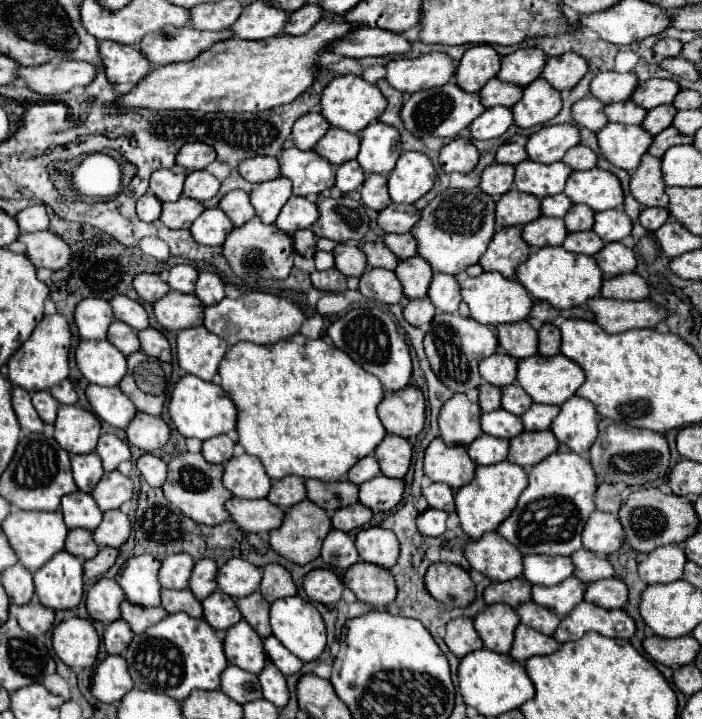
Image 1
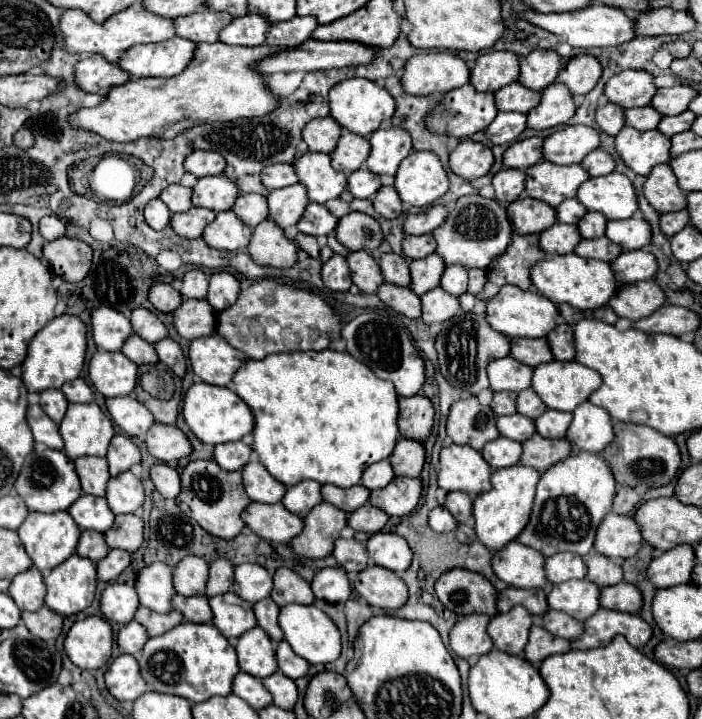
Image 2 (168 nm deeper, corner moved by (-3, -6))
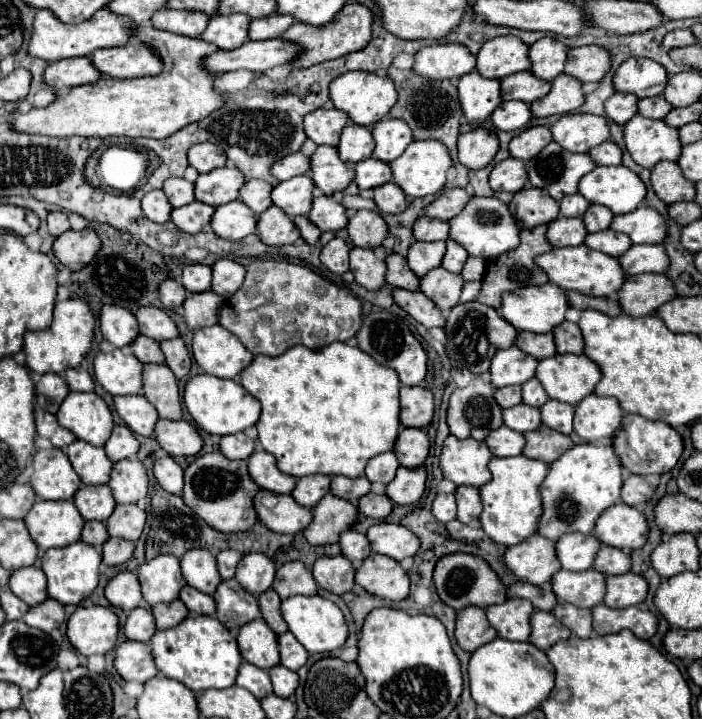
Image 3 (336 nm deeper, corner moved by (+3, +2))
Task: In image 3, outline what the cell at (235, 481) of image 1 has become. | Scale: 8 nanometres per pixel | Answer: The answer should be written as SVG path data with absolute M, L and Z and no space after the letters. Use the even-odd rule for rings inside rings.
M255 451L249 457L249 473L261 489L276 494L290 494L295 487L295 477L279 471L277 461L267 451Z

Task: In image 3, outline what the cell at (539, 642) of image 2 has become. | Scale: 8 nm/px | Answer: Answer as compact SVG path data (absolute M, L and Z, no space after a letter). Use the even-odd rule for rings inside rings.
M535 611L531 617L531 627L533 627L533 633L529 641L543 651L555 645L557 641L571 637L571 631L553 613L547 613L547 611Z

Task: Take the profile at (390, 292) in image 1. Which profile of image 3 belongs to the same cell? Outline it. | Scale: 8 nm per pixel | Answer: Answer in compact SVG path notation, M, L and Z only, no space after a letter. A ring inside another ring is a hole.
M393 289L393 297L401 309L405 309L413 319L417 319L427 329L431 329L431 327L443 329L445 327L443 311L431 299L427 299L421 291Z

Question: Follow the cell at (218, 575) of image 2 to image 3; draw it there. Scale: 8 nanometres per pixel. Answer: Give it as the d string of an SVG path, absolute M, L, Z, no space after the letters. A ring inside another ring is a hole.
M227 549L227 551L221 551L217 555L217 565L219 565L221 579L231 579L235 575L235 569L237 569L237 563L241 561L241 557L243 557L243 553L235 551L235 549Z

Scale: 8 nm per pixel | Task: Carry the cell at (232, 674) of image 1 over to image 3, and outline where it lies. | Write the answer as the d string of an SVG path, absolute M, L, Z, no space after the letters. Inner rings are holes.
M243 663L237 675L237 685L245 687L247 691L251 691L257 699L263 699L267 695L273 693L273 685L269 679L269 673L251 665L251 663Z

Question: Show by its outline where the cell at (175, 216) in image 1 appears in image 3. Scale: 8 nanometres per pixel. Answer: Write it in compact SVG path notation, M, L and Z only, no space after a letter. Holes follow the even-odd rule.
M193 201L185 207L173 209L171 219L185 233L199 233L211 223L213 213L215 213L215 207L201 203L201 201Z

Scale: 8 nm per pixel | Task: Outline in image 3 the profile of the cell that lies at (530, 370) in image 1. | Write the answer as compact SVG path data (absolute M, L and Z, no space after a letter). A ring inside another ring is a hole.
M553 355L551 359L539 361L535 377L541 381L551 399L577 405L577 397L585 399L595 391L601 371L587 355Z

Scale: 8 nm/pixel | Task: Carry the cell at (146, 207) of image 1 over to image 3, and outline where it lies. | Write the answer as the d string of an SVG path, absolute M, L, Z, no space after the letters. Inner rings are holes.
M149 191L141 201L143 215L155 223L167 223L171 219L171 203L163 191Z

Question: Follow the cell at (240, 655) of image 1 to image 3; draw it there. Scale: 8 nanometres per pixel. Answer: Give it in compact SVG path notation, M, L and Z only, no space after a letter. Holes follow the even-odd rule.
M255 619L241 627L239 637L239 651L245 661L255 665L277 665L279 663L279 649L277 649L277 635L269 629L263 619Z

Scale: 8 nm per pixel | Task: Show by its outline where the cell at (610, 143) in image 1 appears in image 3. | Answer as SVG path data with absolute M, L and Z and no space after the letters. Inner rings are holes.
M637 115L625 127L625 143L641 167L651 169L659 161L677 161L681 155L679 129L669 127L665 121L655 121Z

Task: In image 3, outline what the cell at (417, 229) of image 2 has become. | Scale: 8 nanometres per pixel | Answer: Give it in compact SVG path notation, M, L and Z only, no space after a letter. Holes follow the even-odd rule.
M463 187L447 189L439 199L435 199L425 209L425 215L437 217L437 219L443 219L443 221L449 221L449 219L457 217L463 211L463 205L467 205L469 199L471 199L471 195Z

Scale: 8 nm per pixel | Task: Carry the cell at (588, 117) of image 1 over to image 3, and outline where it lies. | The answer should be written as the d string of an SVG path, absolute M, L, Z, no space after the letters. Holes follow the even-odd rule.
M615 93L611 99L605 103L607 117L611 117L615 123L625 125L631 117L637 115L637 97L631 93Z

